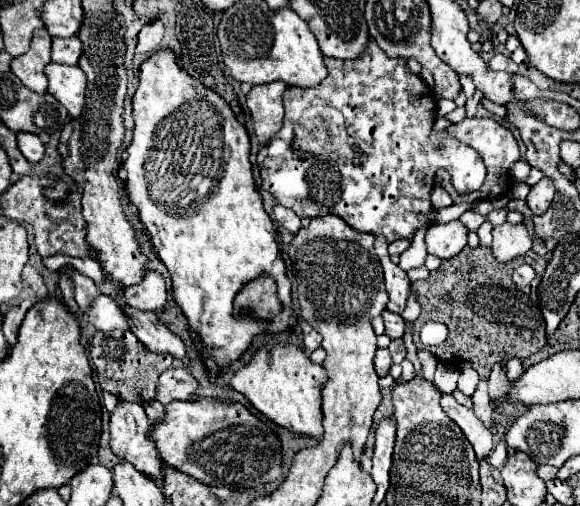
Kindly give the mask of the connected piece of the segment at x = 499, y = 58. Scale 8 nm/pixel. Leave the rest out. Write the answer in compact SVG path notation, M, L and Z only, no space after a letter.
M495 55L493 59L489 59L489 69L507 69L509 73L515 73L517 71L517 65L509 59L509 57L505 57L505 55Z

